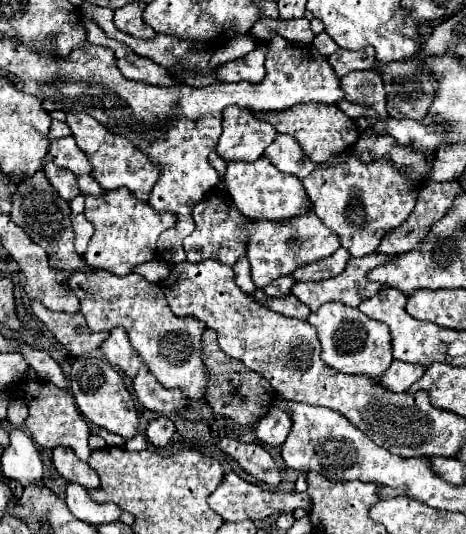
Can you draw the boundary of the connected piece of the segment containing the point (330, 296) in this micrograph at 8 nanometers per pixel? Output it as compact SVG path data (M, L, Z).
M372 253L368 257L350 257L344 273L340 273L336 277L330 277L330 279L324 279L324 281L318 281L318 283L296 283L292 287L292 293L296 293L296 297L306 307L310 307L310 311L316 311L320 305L330 303L330 301L338 301L338 303L344 303L348 307L358 307L364 299L370 299L376 291L382 289L382 285L374 285L372 281L368 281L366 279L366 273L370 269L374 269L376 265L382 265L388 259L392 259L392 257L388 257L388 255L382 257L382 255L376 255L376 253Z

